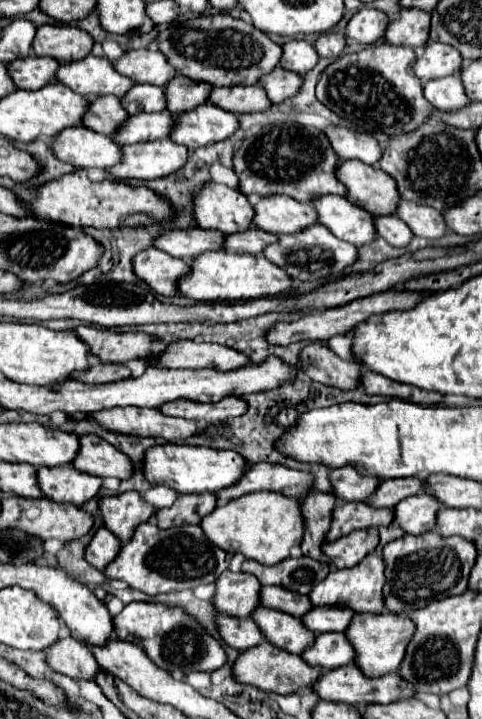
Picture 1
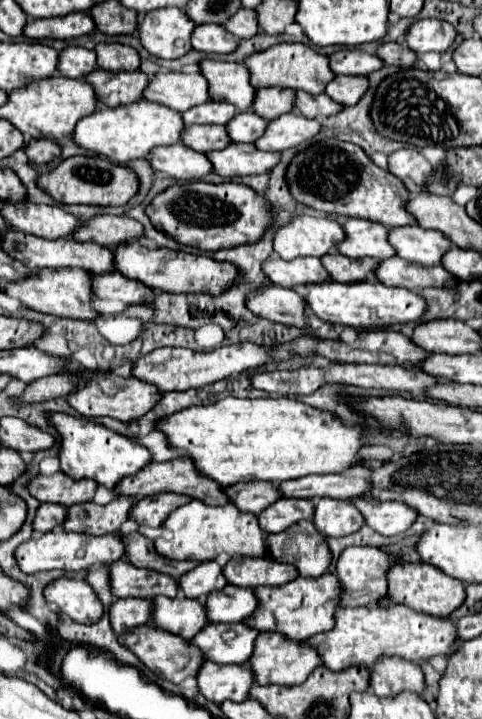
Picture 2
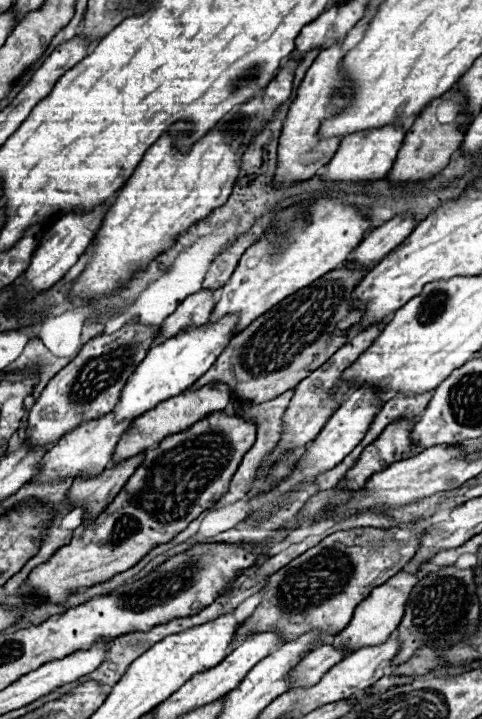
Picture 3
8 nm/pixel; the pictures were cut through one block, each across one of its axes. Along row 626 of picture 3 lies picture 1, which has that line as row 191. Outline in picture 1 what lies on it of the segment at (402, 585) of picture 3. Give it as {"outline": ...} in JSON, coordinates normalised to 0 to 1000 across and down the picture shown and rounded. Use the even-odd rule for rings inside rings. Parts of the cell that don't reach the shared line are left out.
{"outline":[[[710,225],[701,250],[718,259],[718,278],[768,298],[817,298],[830,278],[817,248],[755,225]]]}

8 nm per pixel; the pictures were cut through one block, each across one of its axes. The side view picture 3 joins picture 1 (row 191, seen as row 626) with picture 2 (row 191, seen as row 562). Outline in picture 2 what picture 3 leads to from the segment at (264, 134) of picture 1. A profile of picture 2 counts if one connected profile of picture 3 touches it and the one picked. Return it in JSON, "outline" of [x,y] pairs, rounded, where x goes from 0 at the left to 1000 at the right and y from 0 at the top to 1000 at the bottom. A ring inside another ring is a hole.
{"outline":[[[701,192],[651,197],[631,211],[618,211],[598,228],[593,256],[614,281],[664,295],[759,303],[805,317],[863,309],[838,292],[838,284],[846,281],[842,259],[822,245],[784,234],[768,220],[759,220],[747,203],[710,197]]]}

